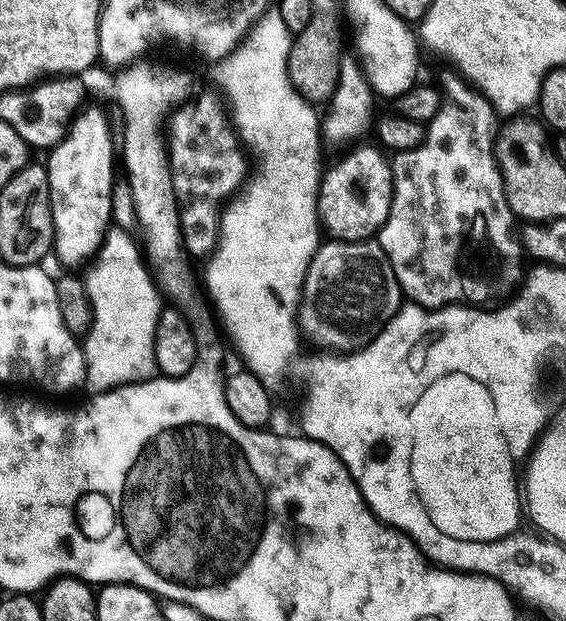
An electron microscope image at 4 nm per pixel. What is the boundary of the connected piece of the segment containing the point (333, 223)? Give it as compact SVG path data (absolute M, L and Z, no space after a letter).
M361 144L354 145L352 147L354 150L351 151L350 154L343 155L342 158L330 168L330 170L326 169L324 173L322 173L321 184L317 188L317 217L319 219L320 229L324 231L324 233L326 230L326 232L329 233L328 237L338 242L363 242L372 239L374 236L381 233L383 224L391 212L391 200L393 199L393 168L390 159L387 157L386 151L378 148L376 145L373 145L374 147L359 145Z

